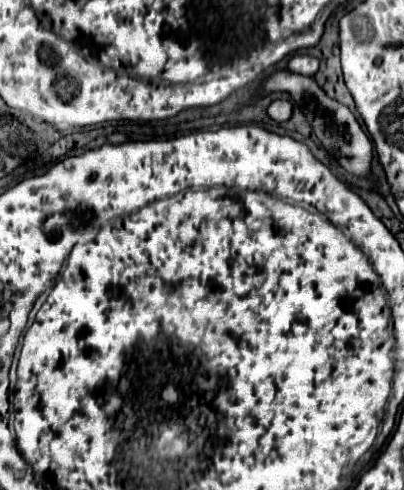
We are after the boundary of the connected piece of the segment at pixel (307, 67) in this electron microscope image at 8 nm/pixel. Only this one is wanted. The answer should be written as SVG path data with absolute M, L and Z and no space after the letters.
M294 54L288 62L288 68L296 74L304 74L304 76L314 76L318 70L318 58L308 56L308 54Z

